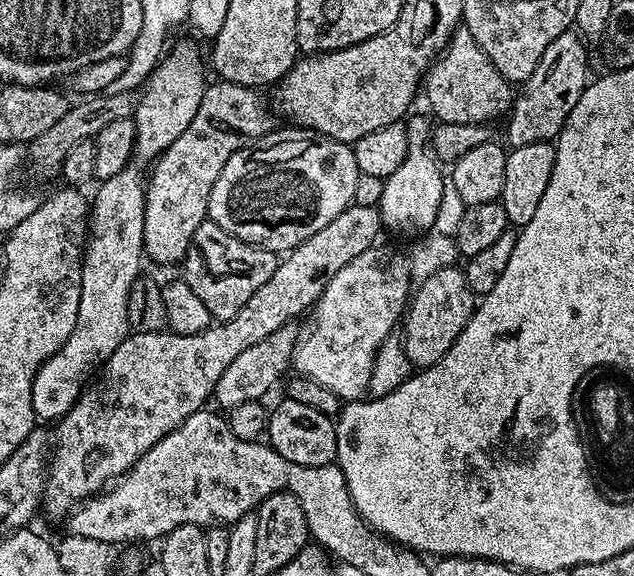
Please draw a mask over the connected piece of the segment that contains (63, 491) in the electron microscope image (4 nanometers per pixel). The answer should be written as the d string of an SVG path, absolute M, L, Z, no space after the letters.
M349 206L337 213L325 229L317 229L313 237L286 252L273 277L245 301L237 317L192 335L179 335L170 329L128 334L69 413L58 420L59 428L54 428L42 514L66 520L77 505L122 479L157 441L173 433L193 413L204 410L203 402L214 396L217 381L229 369L233 357L257 345L257 341L265 341L269 333L288 326L302 311L310 312L331 278L353 257L361 257L365 249L376 246L375 238L383 230L378 207Z

